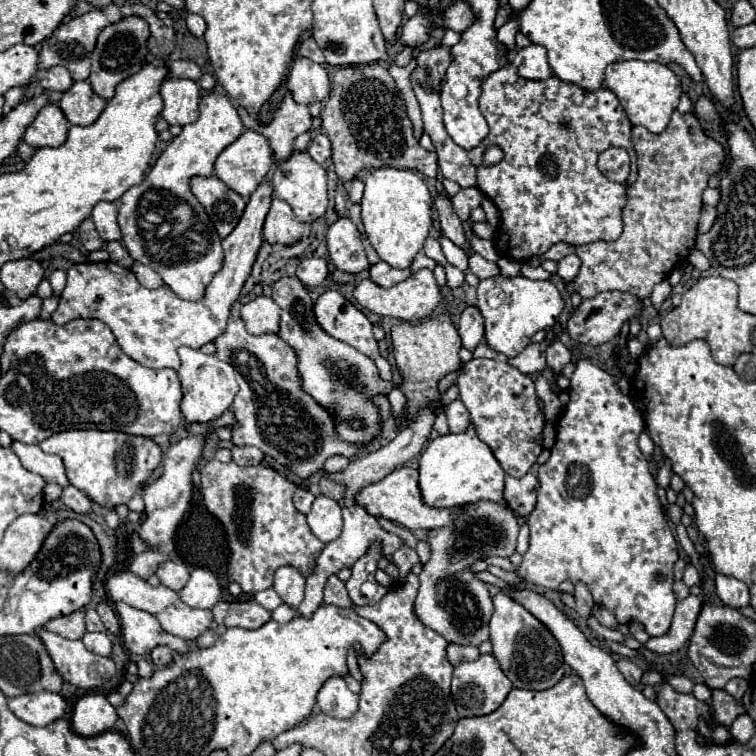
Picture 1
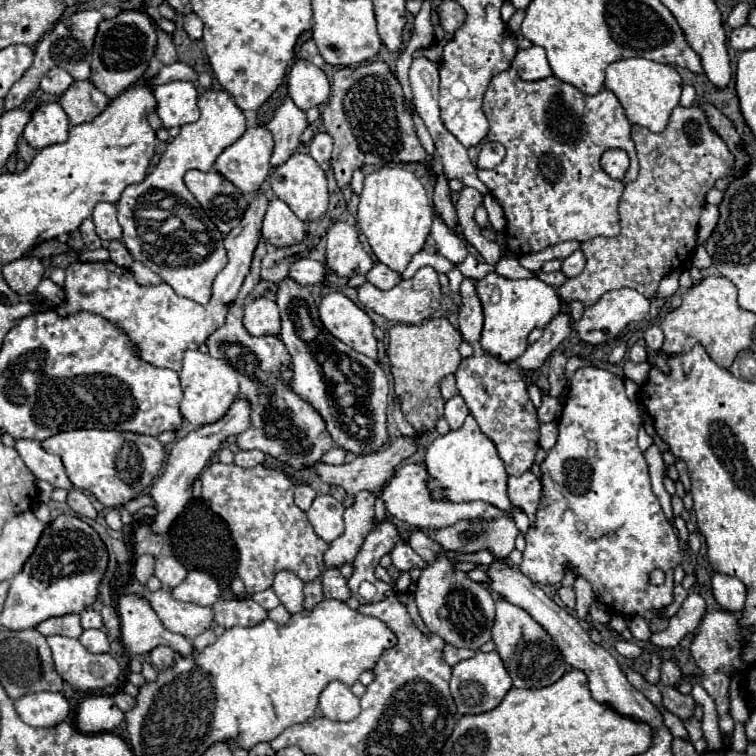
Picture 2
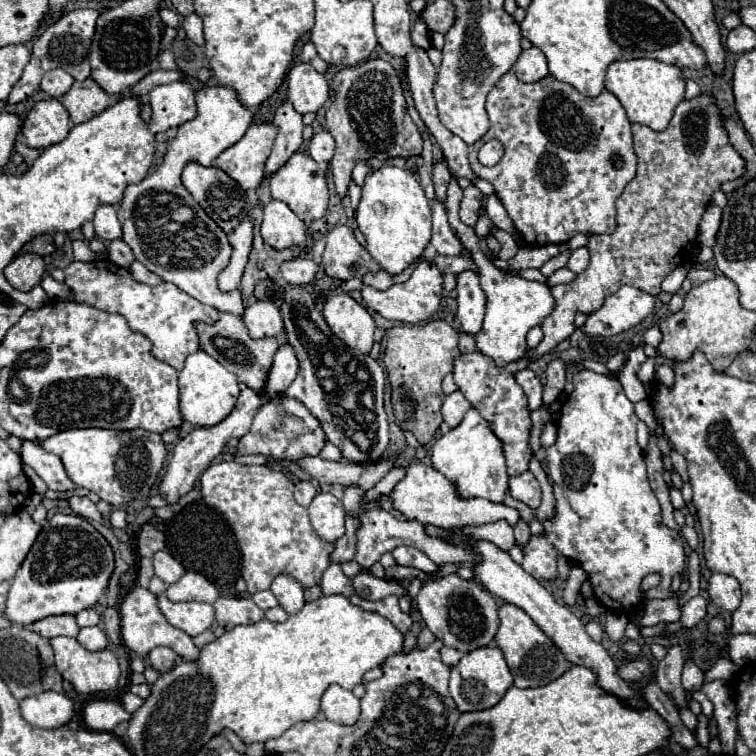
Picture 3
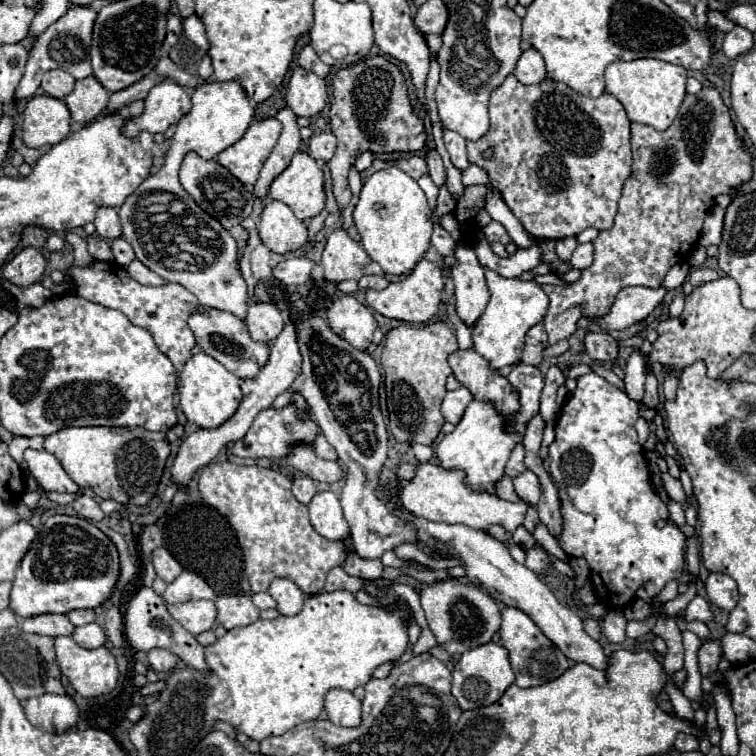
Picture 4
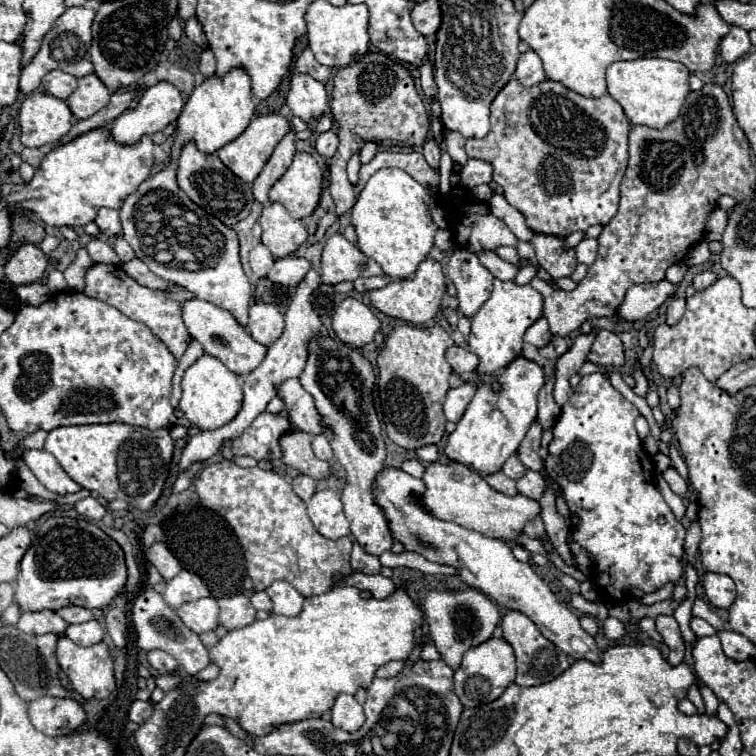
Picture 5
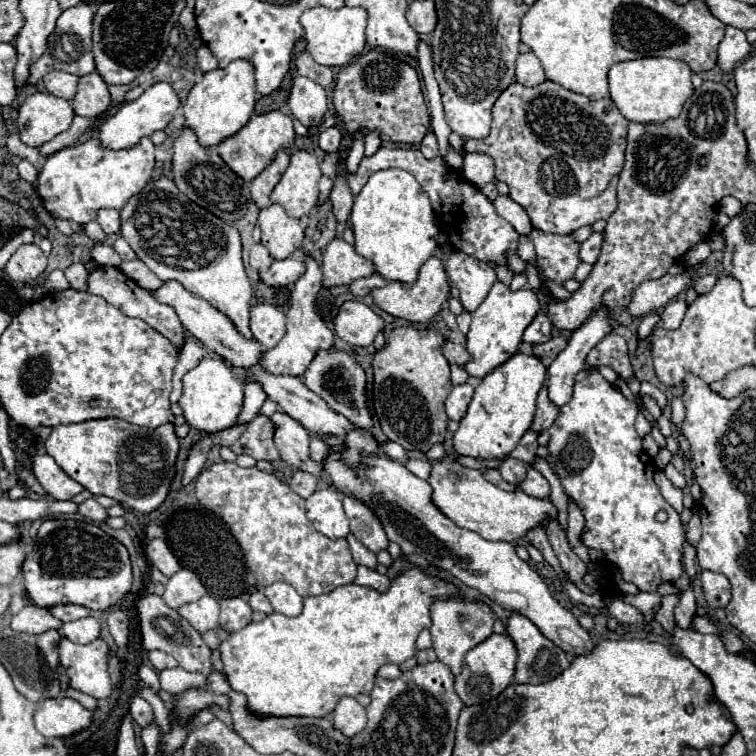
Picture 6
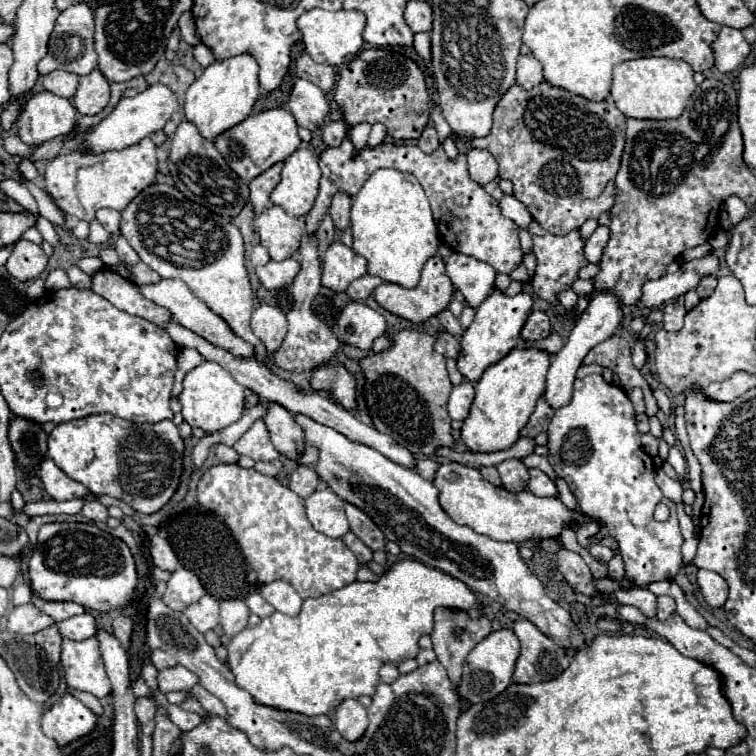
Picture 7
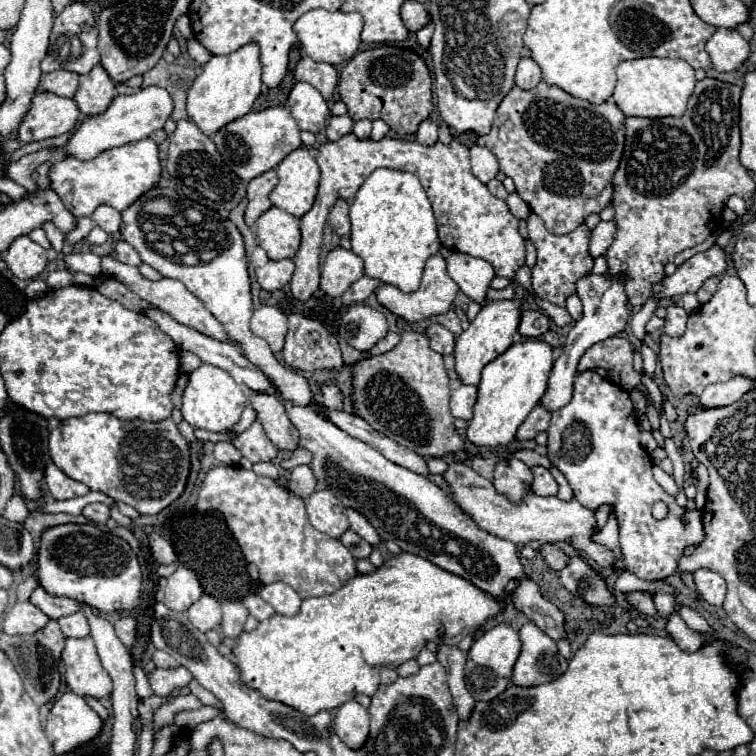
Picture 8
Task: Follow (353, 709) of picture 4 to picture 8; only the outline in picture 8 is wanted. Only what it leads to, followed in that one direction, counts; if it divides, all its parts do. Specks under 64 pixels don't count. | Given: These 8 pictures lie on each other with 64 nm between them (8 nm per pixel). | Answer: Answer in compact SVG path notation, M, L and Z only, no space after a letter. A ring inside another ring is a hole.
M356 700L338 706L334 730L344 744L348 744L350 748L360 748L368 736L368 728L370 728L368 710L362 708Z

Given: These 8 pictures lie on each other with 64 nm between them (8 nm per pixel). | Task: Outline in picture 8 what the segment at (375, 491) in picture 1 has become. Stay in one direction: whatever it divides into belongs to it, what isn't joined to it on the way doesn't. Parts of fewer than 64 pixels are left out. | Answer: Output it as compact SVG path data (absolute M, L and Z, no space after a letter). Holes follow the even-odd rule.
M452 462L442 476L448 482L452 502L464 514L468 514L478 524L478 528L482 528L484 532L488 532L496 538L502 538L502 540L510 540L518 546L524 546L532 540L540 540L540 542L572 540L572 544L576 548L582 548L584 552L588 552L600 566L612 568L612 562L614 562L612 550L608 550L606 546L594 544L590 540L592 538L592 528L596 524L594 512L584 508L580 502L576 502L576 500L564 502L556 496L542 498L542 496L536 496L536 494L528 494L528 496L524 496L524 500L520 504L516 504L516 502L508 500L508 496L496 492L496 488L492 486L490 480L482 478L478 472L474 472L472 468L468 468L462 462Z

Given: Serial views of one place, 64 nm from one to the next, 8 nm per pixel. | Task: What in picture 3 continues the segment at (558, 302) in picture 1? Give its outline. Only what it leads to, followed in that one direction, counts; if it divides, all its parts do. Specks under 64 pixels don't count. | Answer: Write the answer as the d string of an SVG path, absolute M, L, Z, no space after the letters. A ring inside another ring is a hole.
M452 178L450 184L448 184L448 196L446 196L448 222L454 228L456 236L462 240L464 248L472 254L476 266L480 268L480 286L486 294L486 316L484 316L482 332L476 334L476 346L482 354L490 356L498 366L506 366L514 360L520 360L526 354L526 348L528 348L526 346L526 334L528 334L528 330L534 328L534 326L540 326L542 320L548 314L552 314L552 308L556 306L556 302L554 302L552 292L546 284L502 274L492 262L488 262L488 258L480 252L480 246L478 246L478 240L474 238L472 228L462 224L462 220L458 218L460 200L462 200L462 190L456 184L456 178Z

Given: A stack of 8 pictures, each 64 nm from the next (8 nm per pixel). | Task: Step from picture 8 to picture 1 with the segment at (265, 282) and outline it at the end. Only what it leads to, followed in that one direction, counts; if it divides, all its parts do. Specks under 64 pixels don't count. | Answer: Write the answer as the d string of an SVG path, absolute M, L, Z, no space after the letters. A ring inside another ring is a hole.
M306 258L298 264L296 276L306 286L320 286L328 276L328 260L324 258Z

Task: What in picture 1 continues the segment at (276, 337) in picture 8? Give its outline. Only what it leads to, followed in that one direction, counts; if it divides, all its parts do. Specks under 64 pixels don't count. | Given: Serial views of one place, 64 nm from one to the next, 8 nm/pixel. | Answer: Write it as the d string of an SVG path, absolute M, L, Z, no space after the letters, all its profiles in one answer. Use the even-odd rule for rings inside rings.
M258 296L248 304L244 304L240 310L240 316L246 324L246 332L250 334L278 332L280 306L268 296Z

